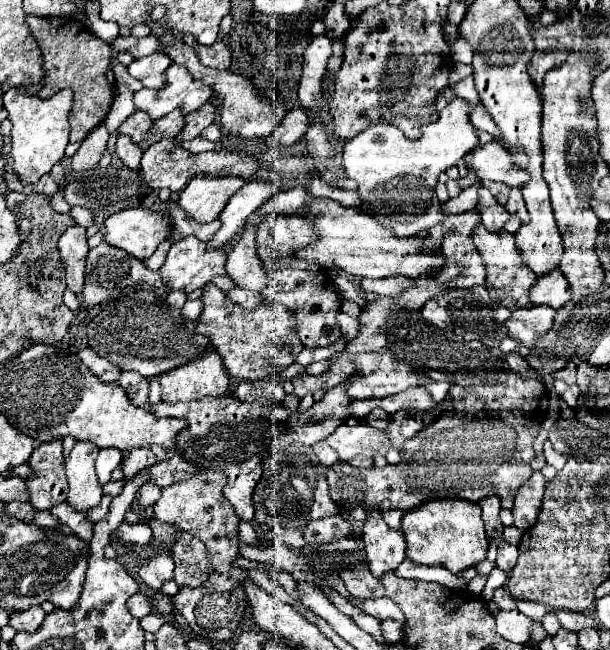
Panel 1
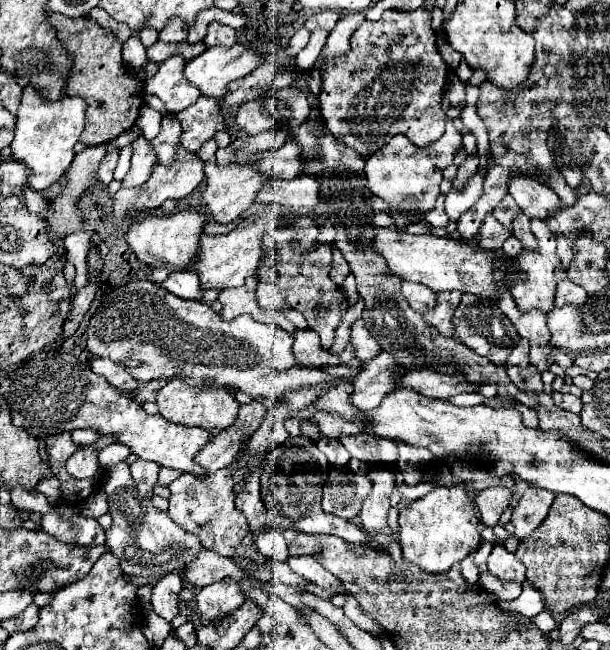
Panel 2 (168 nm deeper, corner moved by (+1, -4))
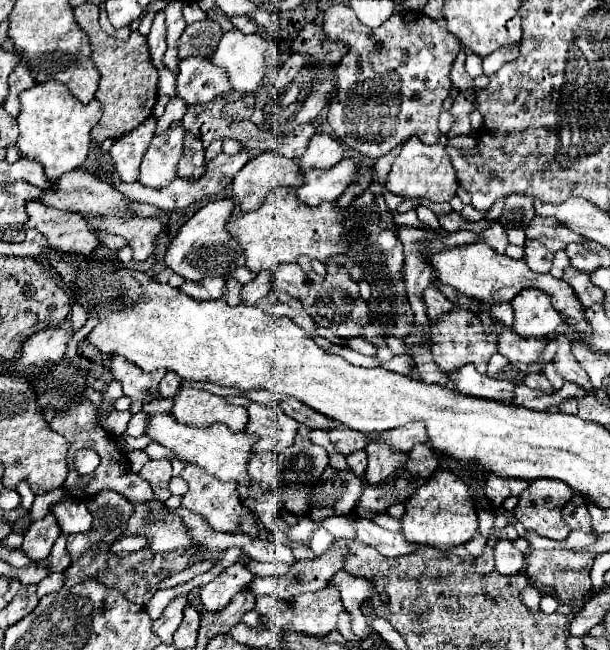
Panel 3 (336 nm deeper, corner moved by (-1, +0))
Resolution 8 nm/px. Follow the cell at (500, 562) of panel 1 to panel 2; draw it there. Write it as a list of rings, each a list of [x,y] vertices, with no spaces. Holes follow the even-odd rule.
[[[495,544],[487,558],[489,572],[501,582],[525,582],[525,566],[503,544]]]

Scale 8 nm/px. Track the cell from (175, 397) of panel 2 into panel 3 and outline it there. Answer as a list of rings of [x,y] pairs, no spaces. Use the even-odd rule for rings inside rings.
[[[181,386],[173,396],[171,414],[177,422],[193,426],[209,426],[213,422],[227,424],[233,432],[243,432],[247,424],[247,410],[225,402],[205,390]]]

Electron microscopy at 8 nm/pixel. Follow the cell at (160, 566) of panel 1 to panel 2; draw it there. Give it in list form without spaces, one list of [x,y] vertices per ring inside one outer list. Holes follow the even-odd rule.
[[[177,572],[163,576],[153,588],[151,606],[167,622],[171,622],[179,614],[179,602],[181,602],[179,592],[181,592],[181,588],[183,588],[183,580]]]

